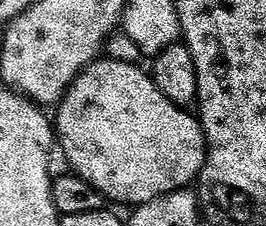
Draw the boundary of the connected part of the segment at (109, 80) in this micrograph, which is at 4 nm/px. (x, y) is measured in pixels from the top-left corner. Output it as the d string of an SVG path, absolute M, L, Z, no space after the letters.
M97 58L95 63L76 76L55 108L54 139L71 174L90 184L109 204L129 203L132 209L195 184L200 178L206 154L197 118L193 114L187 115L189 112L185 108L176 107L162 97L158 85L154 85L151 74L145 68L143 71L132 63L104 58Z

